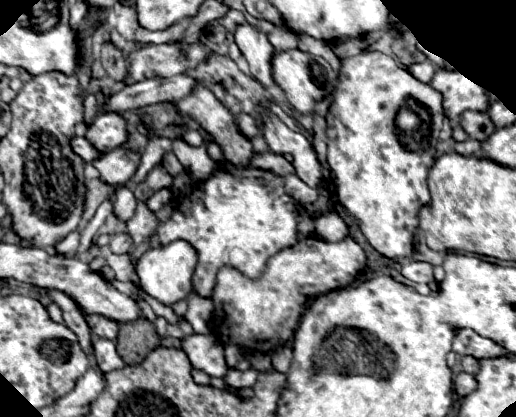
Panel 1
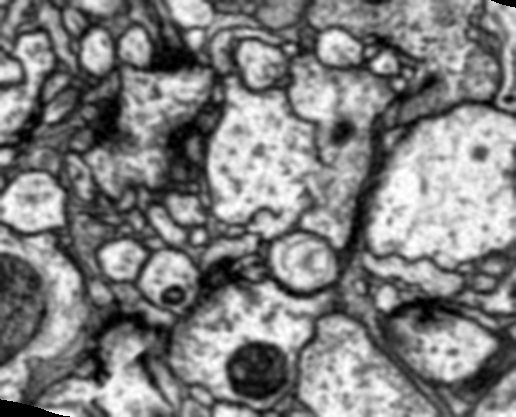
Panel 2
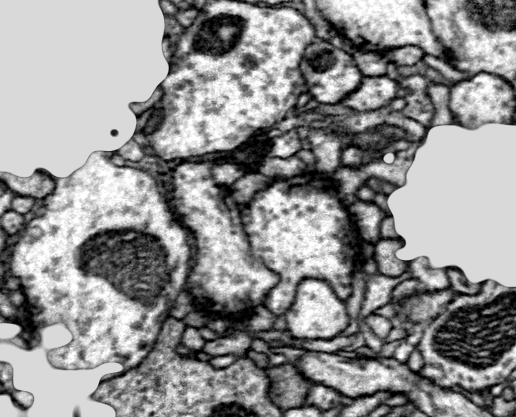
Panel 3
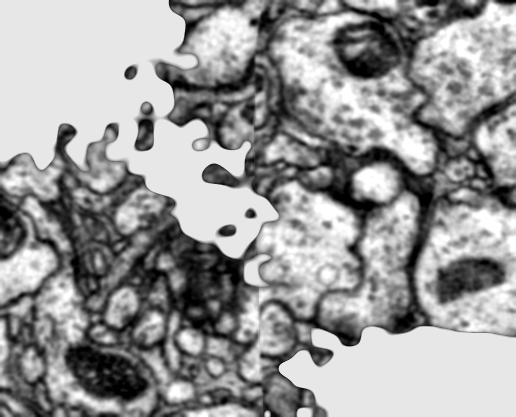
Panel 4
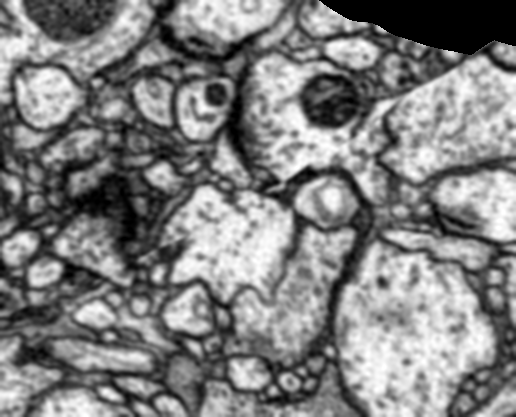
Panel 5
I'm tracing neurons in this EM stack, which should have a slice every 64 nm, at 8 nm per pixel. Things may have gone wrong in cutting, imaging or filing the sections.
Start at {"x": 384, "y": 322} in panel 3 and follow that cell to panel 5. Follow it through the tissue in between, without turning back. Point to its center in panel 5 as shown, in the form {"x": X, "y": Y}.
{"x": 140, "y": 305}

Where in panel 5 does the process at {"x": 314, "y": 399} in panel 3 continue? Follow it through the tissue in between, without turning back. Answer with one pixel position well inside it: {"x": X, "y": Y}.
{"x": 137, "y": 386}

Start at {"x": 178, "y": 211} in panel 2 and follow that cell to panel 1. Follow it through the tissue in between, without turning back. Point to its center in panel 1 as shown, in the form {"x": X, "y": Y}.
{"x": 211, "y": 114}

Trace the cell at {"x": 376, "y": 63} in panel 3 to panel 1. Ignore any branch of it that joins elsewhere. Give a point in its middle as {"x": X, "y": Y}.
{"x": 282, "y": 39}

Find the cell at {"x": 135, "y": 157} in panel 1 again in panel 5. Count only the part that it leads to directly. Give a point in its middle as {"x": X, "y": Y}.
{"x": 44, "y": 272}

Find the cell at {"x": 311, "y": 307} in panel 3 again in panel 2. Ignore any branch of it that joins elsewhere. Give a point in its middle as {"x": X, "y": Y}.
{"x": 253, "y": 55}

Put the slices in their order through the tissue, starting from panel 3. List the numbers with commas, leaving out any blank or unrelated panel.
3, 1, 4, 5, 2

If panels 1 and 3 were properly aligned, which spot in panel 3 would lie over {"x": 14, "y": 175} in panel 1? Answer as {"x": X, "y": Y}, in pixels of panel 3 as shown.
{"x": 510, "y": 352}

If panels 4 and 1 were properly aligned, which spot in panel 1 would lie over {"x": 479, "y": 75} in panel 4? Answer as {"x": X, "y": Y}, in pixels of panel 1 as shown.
{"x": 479, "y": 219}

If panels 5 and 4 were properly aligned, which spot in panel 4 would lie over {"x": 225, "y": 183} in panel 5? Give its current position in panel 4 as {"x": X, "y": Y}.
{"x": 293, "y": 165}

